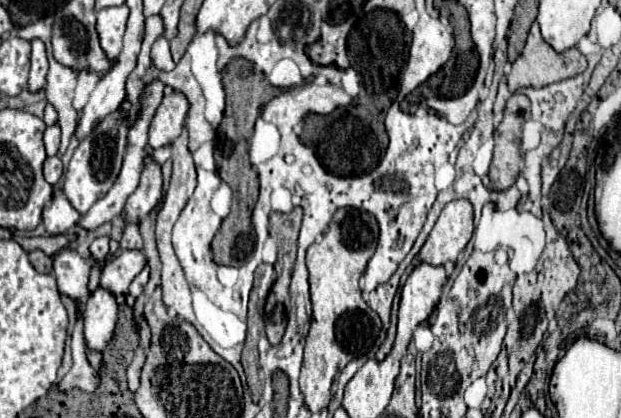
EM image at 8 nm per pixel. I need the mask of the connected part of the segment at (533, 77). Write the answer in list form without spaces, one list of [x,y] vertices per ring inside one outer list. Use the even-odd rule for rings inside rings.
[[[533,23],[531,31],[529,31],[529,37],[525,41],[523,53],[513,63],[513,69],[507,75],[507,83],[509,83],[509,91],[515,93],[521,87],[545,87],[545,85],[551,85],[555,81],[563,81],[567,77],[575,77],[575,75],[583,73],[583,69],[587,69],[587,59],[581,55],[581,51],[577,47],[573,47],[569,51],[563,51],[563,53],[551,49],[551,45],[547,45],[545,39],[541,37],[539,25]]]

